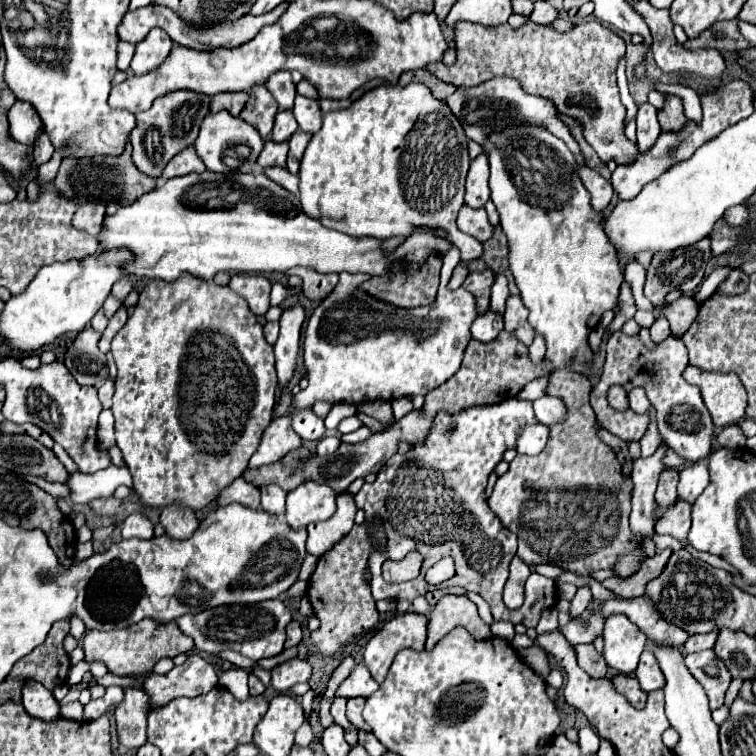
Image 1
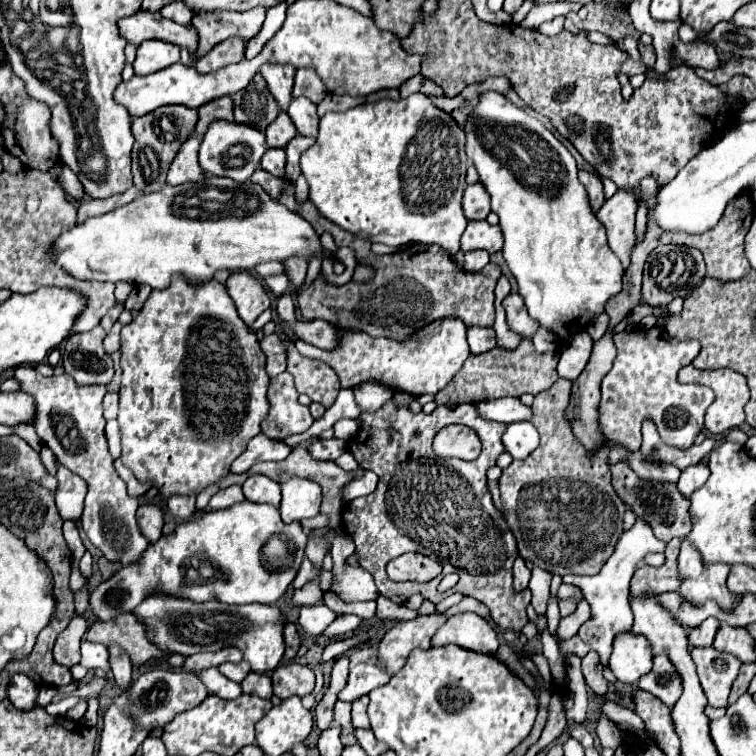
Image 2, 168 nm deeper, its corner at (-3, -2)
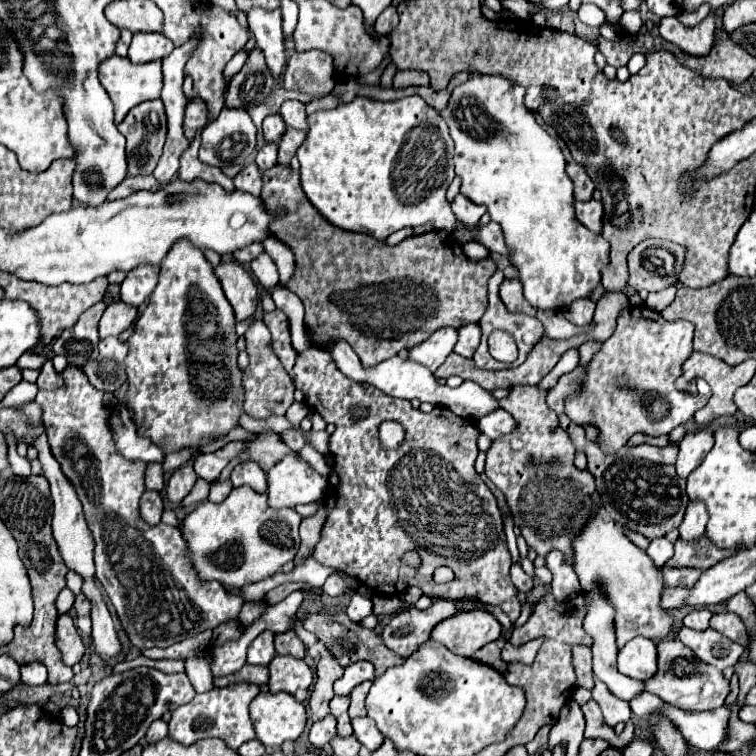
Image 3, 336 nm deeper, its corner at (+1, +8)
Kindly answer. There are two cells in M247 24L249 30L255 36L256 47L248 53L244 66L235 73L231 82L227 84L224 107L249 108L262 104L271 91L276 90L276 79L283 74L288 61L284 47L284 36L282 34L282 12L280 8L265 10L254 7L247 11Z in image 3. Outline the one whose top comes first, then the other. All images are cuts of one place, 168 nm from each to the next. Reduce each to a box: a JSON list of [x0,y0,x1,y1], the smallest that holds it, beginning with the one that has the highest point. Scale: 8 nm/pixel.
[[247,7,288,79],[224,47,276,108]]

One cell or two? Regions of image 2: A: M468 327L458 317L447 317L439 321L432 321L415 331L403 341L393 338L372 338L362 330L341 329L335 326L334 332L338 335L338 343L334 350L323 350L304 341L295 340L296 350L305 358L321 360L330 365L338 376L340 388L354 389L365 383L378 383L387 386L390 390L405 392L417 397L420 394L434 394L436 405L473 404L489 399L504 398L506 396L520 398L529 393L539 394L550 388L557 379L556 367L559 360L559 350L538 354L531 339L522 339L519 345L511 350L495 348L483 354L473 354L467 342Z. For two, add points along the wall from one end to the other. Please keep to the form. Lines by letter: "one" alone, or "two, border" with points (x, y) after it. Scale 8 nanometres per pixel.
A: two, border (471, 352), (446, 386), (434, 394)

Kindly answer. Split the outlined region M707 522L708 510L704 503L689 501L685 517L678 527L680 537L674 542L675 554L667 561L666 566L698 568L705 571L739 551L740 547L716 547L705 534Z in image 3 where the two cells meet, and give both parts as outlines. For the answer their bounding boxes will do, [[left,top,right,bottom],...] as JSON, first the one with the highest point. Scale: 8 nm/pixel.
[[678,501,708,541],[666,534,740,571]]

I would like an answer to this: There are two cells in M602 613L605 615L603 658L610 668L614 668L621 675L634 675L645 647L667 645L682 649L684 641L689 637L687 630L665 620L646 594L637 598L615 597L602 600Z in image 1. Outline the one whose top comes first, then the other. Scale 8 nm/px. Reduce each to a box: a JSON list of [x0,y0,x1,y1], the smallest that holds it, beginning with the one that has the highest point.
[[602,596,689,649],[603,615,648,675]]

